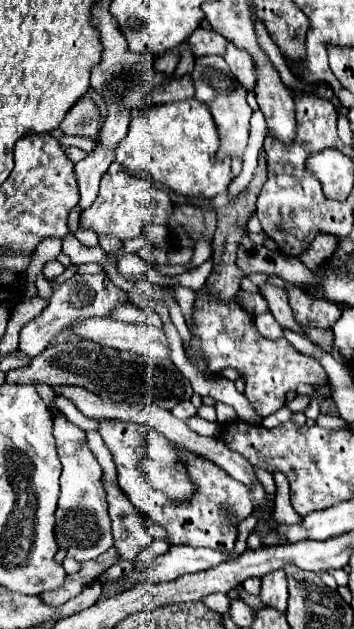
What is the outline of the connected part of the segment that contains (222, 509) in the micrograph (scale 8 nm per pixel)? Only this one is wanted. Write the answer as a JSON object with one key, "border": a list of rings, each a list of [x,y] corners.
{"border":[[[100,420],[100,436],[104,438],[106,446],[110,448],[116,468],[118,468],[118,484],[122,492],[128,496],[128,500],[136,506],[138,512],[148,514],[158,526],[162,526],[168,534],[170,544],[176,546],[202,546],[202,548],[212,548],[220,552],[232,552],[234,540],[236,540],[236,526],[230,526],[230,514],[236,518],[236,522],[242,522],[246,516],[252,514],[252,498],[250,498],[250,488],[244,488],[244,484],[232,480],[222,468],[212,464],[210,460],[190,456],[190,478],[198,484],[196,496],[184,504],[184,506],[172,506],[170,500],[148,486],[144,480],[138,464],[144,456],[144,436],[152,428],[132,424],[132,422],[118,422],[118,420]]]}

